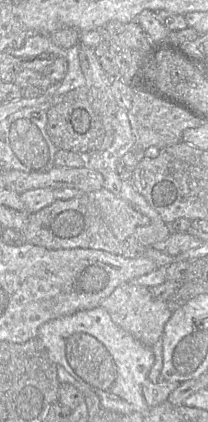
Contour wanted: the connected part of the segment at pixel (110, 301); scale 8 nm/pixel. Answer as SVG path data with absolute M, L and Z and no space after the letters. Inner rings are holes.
M135 281L123 283L105 298L100 306L106 309L115 324L129 332L147 347L152 347L162 339L164 327L170 319L173 307L169 302L155 299L150 288L136 284Z

